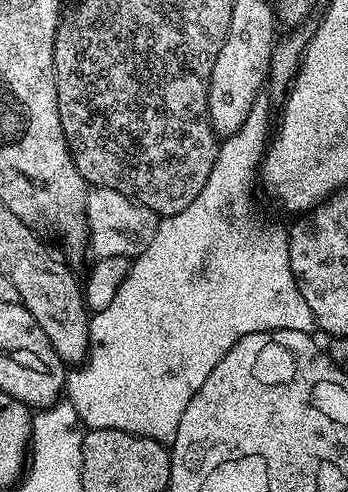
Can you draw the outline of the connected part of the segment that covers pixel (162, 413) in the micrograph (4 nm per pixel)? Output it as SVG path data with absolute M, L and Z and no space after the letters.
M287 237L273 239L271 253L269 255L265 253L265 261L263 261L263 253L261 253L261 261L259 261L261 265L259 265L257 277L249 277L249 279L243 279L243 281L241 279L237 281L237 275L235 273L231 277L229 263L223 261L221 257L205 257L205 262L201 267L201 273L196 273L194 277L189 277L189 271L187 271L187 267L189 267L187 263L189 261L185 261L185 263L181 263L181 265L177 265L173 269L171 263L169 263L169 267L149 265L149 255L143 251L140 255L134 256L133 262L128 266L125 281L121 281L117 293L113 293L113 301L109 301L109 305L105 305L105 309L94 312L90 316L91 324L89 325L89 345L87 346L86 360L78 364L74 369L68 370L67 373L65 395L73 405L73 409L77 409L77 417L82 421L84 428L93 431L97 429L117 429L125 433L144 435L150 439L170 441L175 438L177 425L185 413L185 405L189 405L189 401L193 401L197 389L201 389L201 385L205 385L209 373L213 373L213 369L221 361L221 357L225 357L225 353L229 353L229 349L237 341L241 341L241 337L245 337L249 333L261 333L262 331L285 331L288 333L294 333L294 331L314 332L316 330L315 318L309 309L309 305L305 305L305 297L301 297L299 283L293 277L293 269L291 268L291 262L288 257L287 245L279 245L279 243L287 243Z

